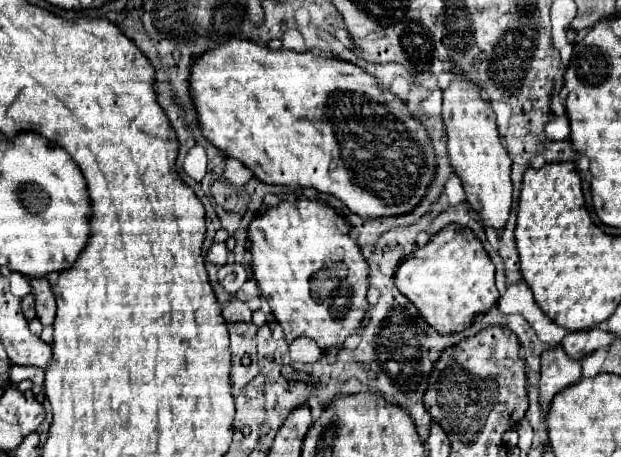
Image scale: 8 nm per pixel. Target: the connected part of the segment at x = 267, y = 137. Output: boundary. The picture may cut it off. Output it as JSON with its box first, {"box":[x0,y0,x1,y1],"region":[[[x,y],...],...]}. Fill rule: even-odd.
{"box":[188,39,434,219],"region":[[[230,39],[198,57],[194,57],[192,65],[190,65],[190,77],[188,77],[188,91],[190,91],[190,99],[198,117],[198,125],[202,135],[214,145],[218,147],[224,155],[234,157],[238,161],[242,161],[256,179],[264,181],[264,183],[276,183],[276,185],[302,185],[302,187],[316,187],[322,193],[330,193],[338,199],[342,199],[342,203],[356,215],[364,217],[364,219],[374,219],[374,217],[390,217],[390,215],[400,215],[400,213],[408,213],[412,211],[420,199],[426,193],[426,187],[430,185],[432,177],[434,177],[434,151],[430,145],[430,137],[424,131],[424,127],[418,123],[418,119],[414,119],[404,101],[394,97],[390,91],[386,91],[374,75],[370,75],[368,71],[364,71],[362,67],[336,59],[336,57],[322,57],[318,53],[312,51],[304,51],[304,53],[296,53],[290,49],[270,49],[270,47],[262,47],[252,39]]]}

